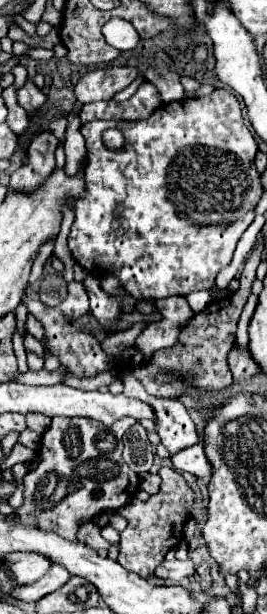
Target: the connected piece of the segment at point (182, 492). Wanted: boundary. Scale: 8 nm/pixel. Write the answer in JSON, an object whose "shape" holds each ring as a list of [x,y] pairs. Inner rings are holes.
{"shape":[[[161,467],[159,469],[161,489],[155,495],[149,495],[147,501],[141,501],[133,497],[119,509],[119,513],[129,521],[127,529],[121,533],[121,543],[119,543],[119,563],[143,579],[149,579],[155,575],[157,565],[163,563],[165,555],[169,549],[179,545],[183,539],[183,527],[189,519],[193,519],[193,505],[195,505],[195,491],[187,485],[183,475],[171,467]],[[161,531],[163,531],[163,541],[161,541]]]}

